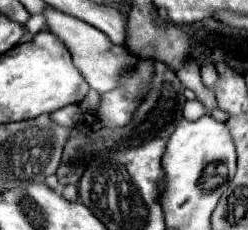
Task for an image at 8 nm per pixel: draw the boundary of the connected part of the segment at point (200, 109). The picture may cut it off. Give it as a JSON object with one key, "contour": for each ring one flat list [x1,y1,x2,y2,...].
{"contour":[[189,100,189,102,185,102,185,106,183,106,183,116,187,118,187,120,197,120,199,116,203,116,207,110,205,110,205,106,199,102,199,100]]}

